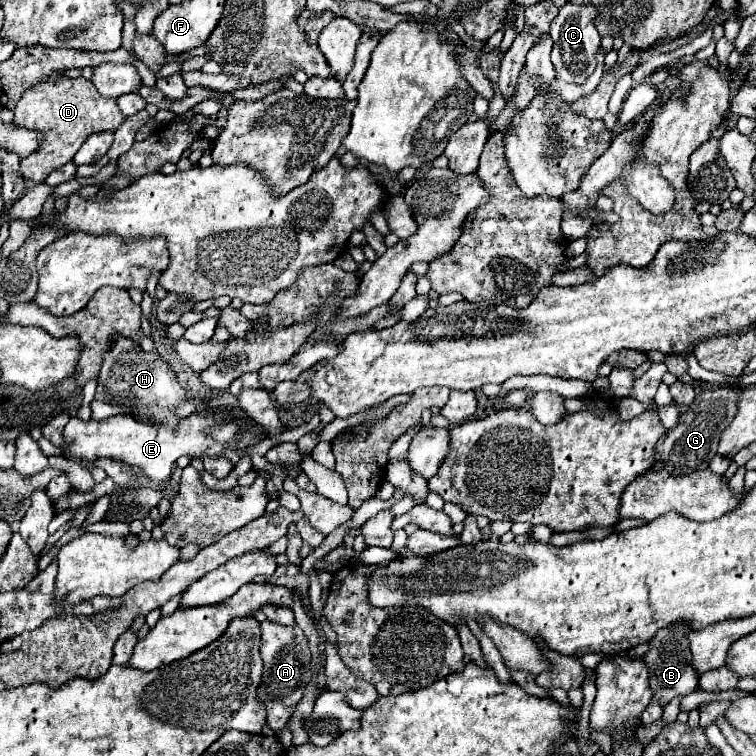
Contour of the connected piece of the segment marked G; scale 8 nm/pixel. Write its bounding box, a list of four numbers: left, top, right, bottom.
[657,387,741,475]

